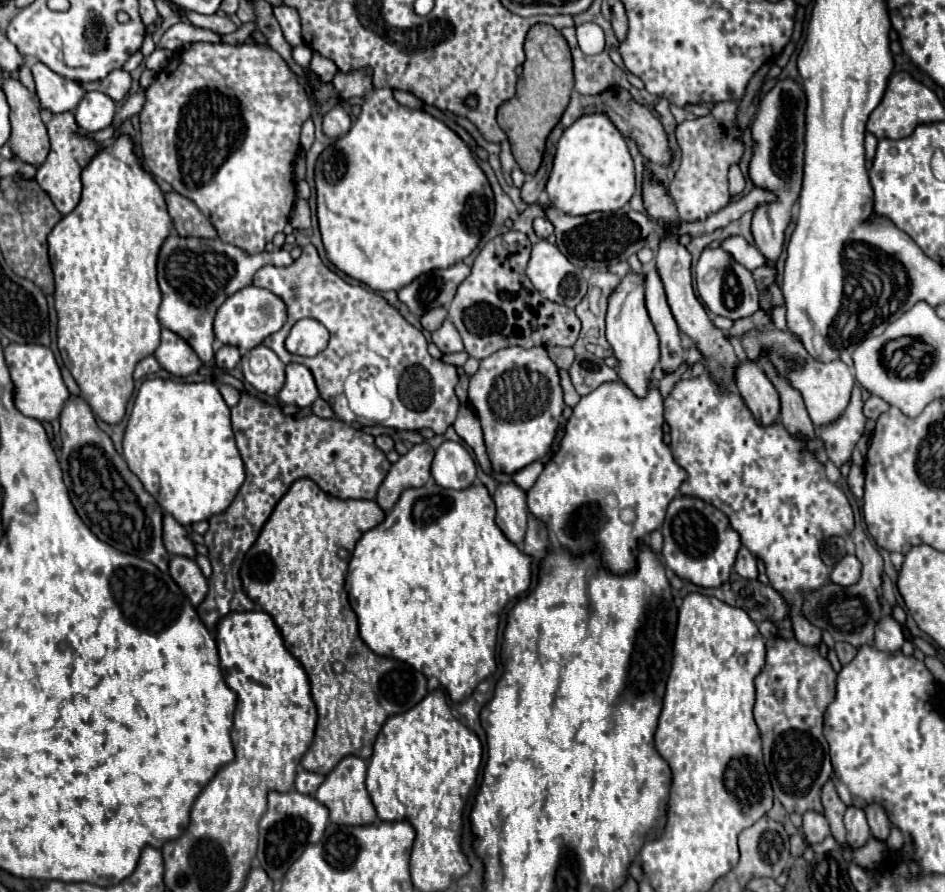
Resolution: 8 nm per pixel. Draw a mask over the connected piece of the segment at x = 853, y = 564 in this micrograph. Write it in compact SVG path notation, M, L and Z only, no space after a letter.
M846 555L834 569L830 575L832 583L840 585L840 587L850 587L854 583L858 583L860 579L860 561L854 555Z

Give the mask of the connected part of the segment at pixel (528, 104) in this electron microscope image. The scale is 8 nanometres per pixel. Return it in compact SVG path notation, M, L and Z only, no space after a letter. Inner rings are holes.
M534 25L530 27L524 43L526 61L522 71L522 81L518 79L516 97L506 101L502 109L498 109L498 125L506 131L512 155L520 169L526 175L534 175L542 163L544 143L548 133L560 121L564 109L568 107L570 93L574 89L574 75L572 75L572 57L566 45L566 39L558 29L552 25Z

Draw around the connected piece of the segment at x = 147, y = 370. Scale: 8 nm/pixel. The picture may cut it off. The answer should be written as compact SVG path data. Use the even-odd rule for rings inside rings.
M146 357L146 359L142 359L138 365L136 365L136 371L134 371L134 379L142 379L142 377L146 377L146 375L152 375L152 373L156 373L160 369L160 365L158 365L158 361L156 361L156 357Z

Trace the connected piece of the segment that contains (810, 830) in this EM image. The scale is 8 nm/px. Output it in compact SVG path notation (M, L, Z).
M806 811L802 815L802 829L806 833L806 839L810 843L820 843L824 841L828 835L830 835L830 827L828 827L828 821L822 813L818 811Z

